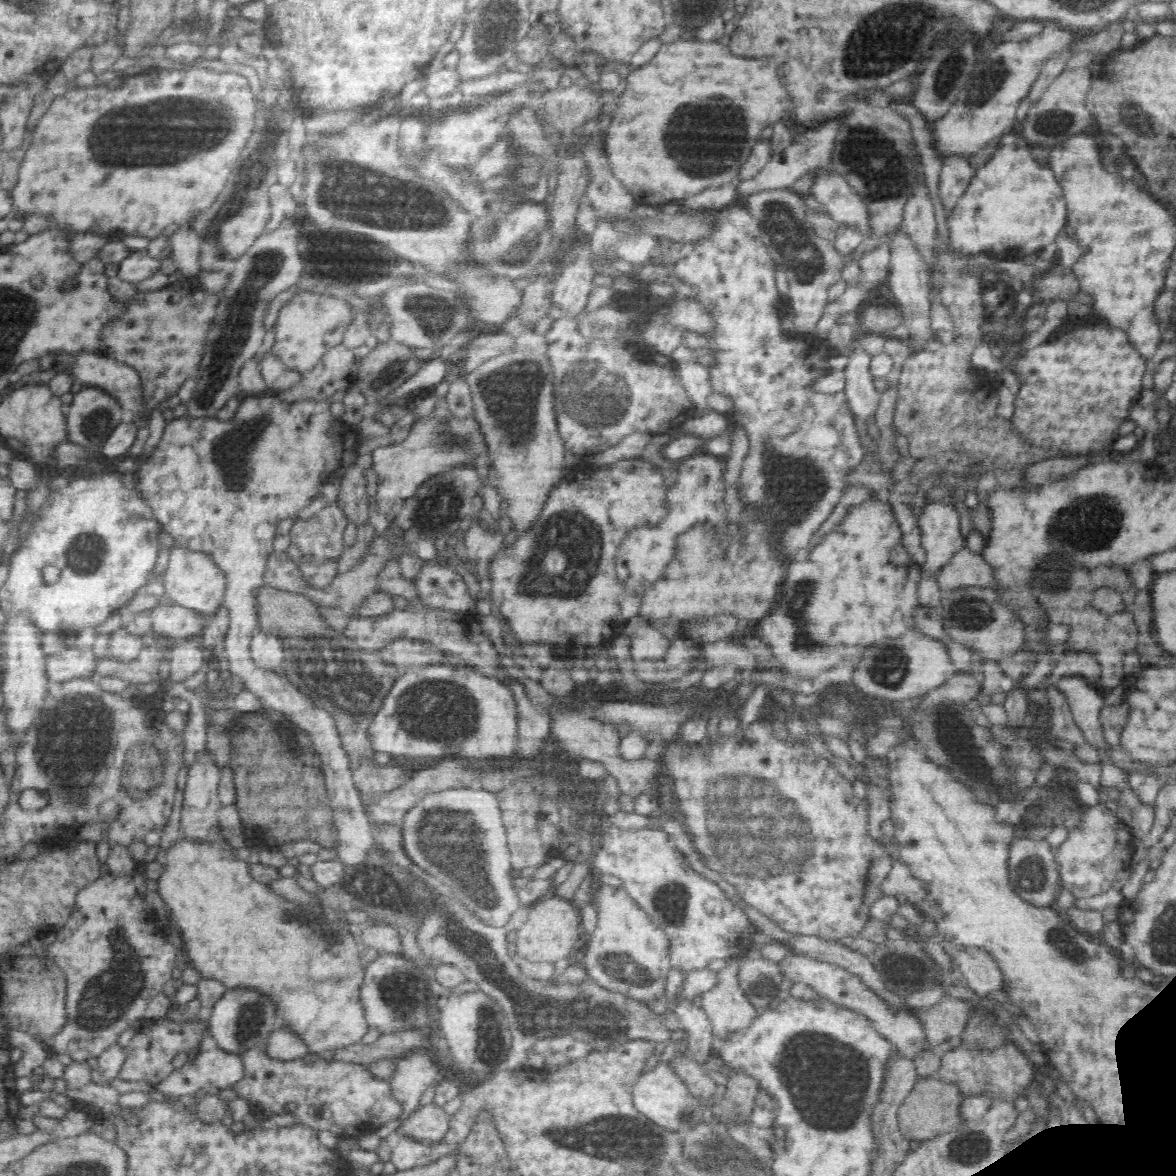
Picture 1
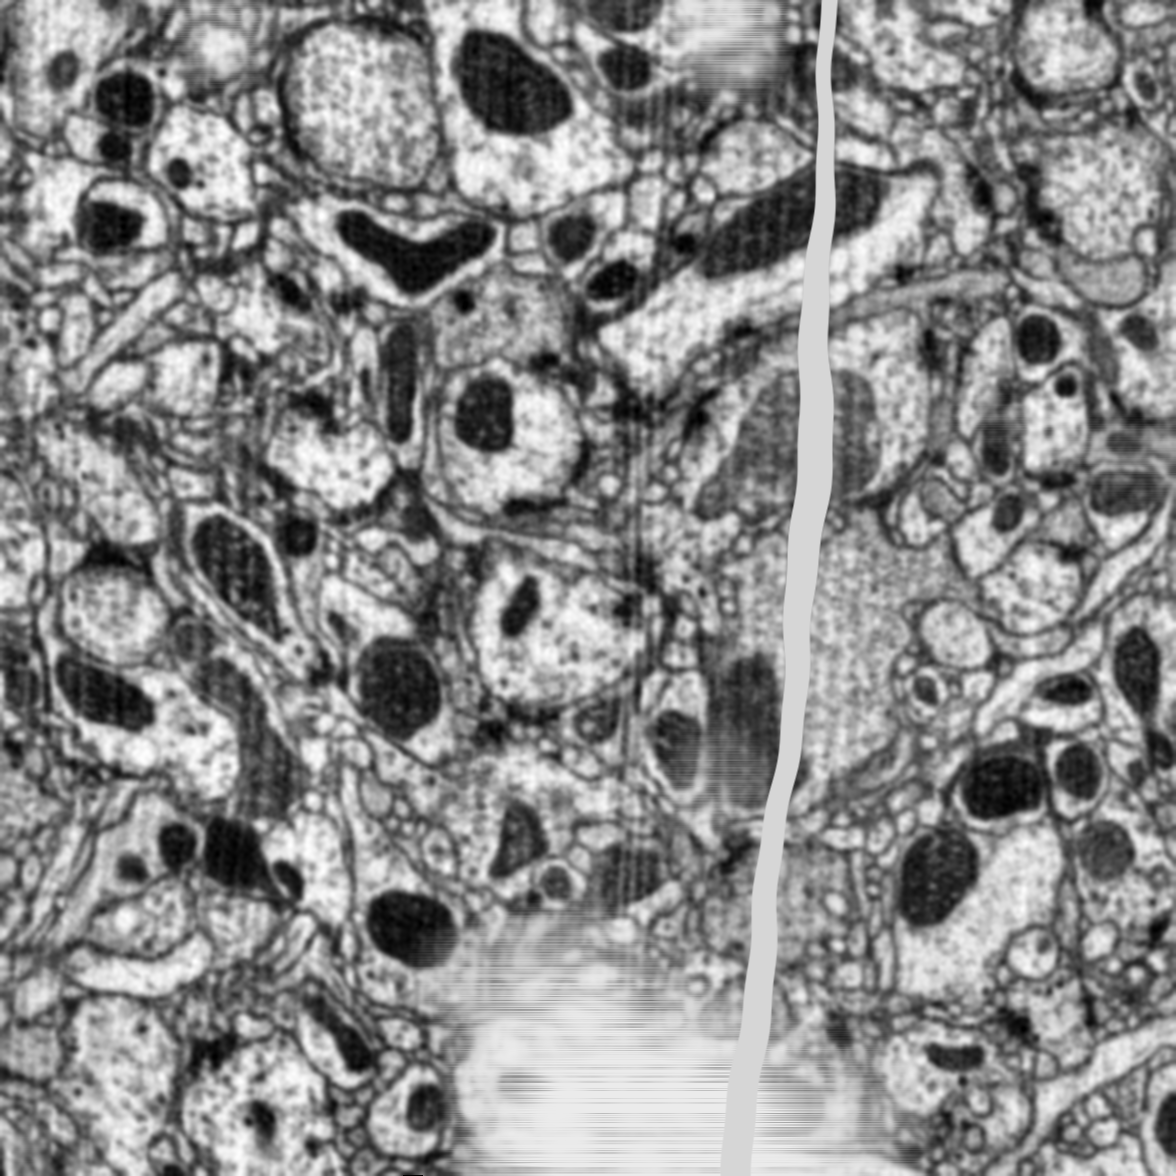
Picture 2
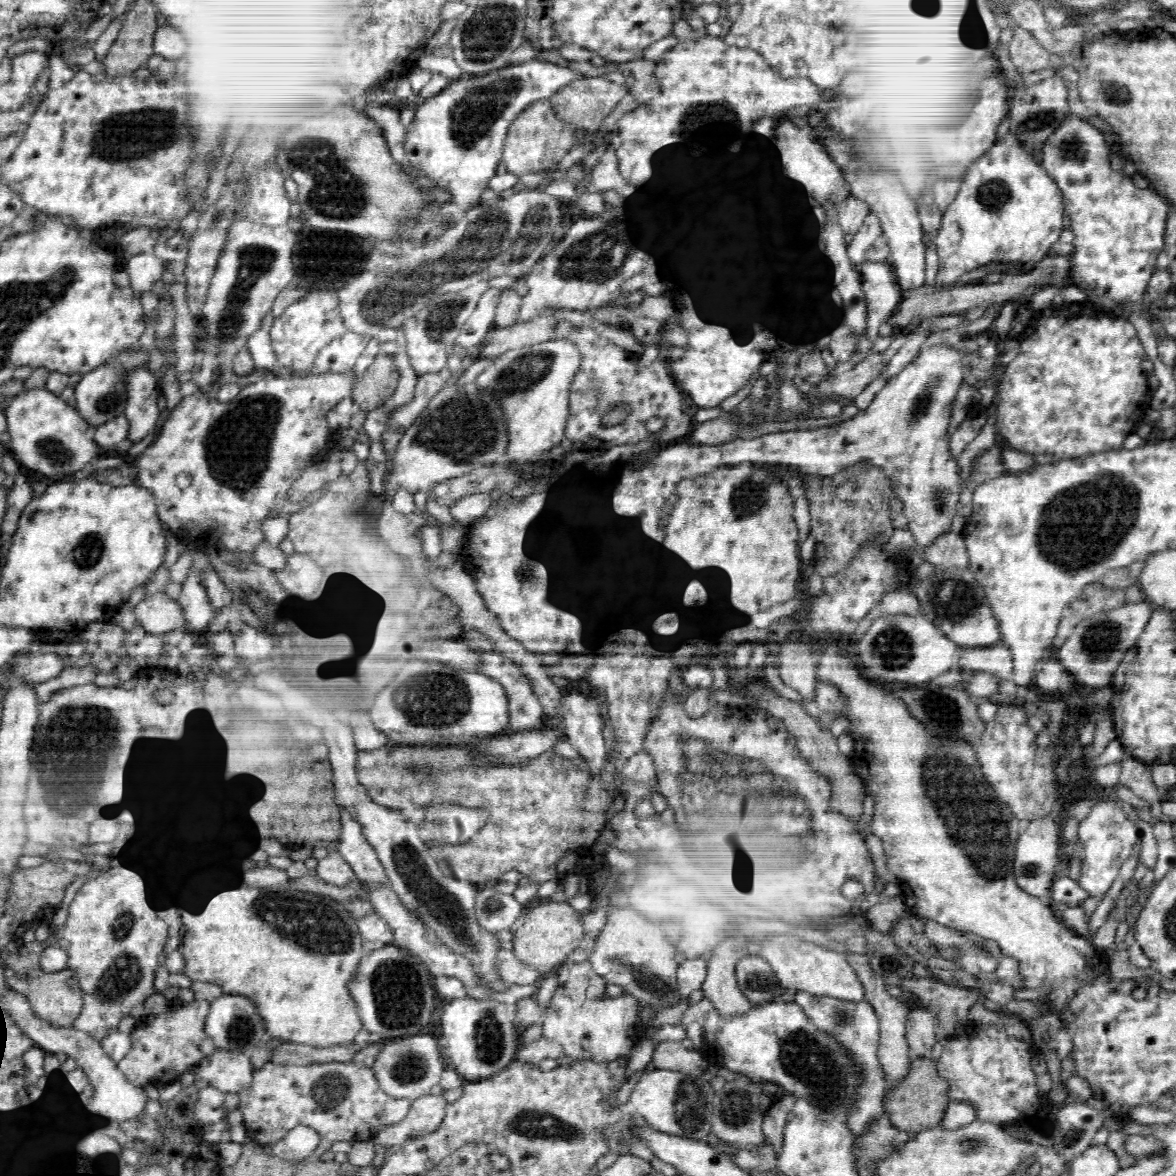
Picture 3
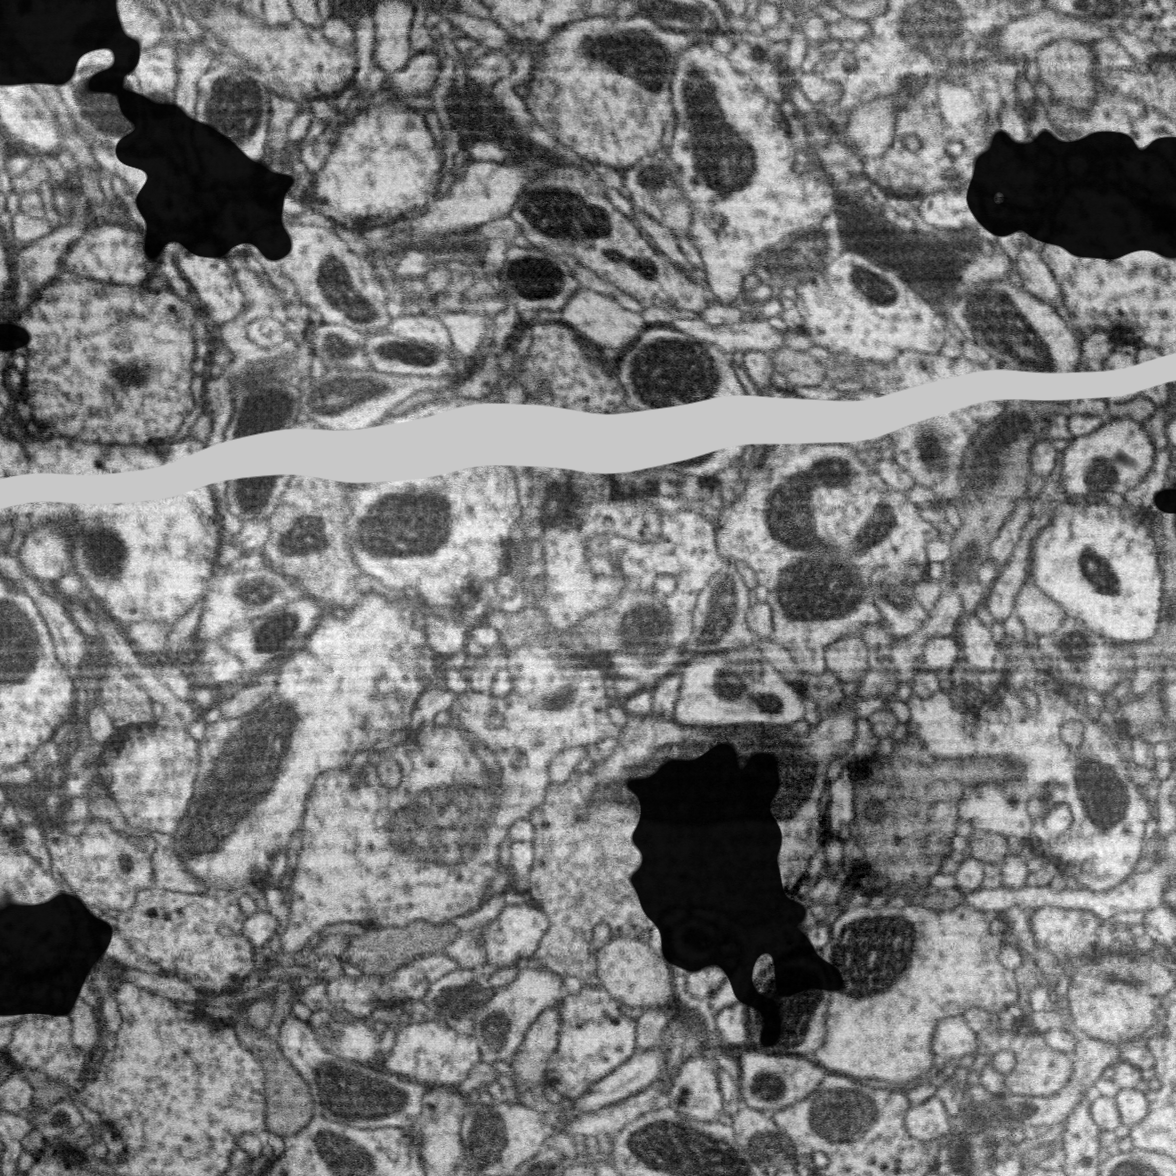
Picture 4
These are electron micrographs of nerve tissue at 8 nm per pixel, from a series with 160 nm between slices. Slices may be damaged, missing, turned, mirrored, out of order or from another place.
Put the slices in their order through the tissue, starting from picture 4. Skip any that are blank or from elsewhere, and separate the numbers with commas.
4, 2, 3, 1

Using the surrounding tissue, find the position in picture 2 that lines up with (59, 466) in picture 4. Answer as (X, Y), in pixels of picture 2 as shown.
(463, 57)

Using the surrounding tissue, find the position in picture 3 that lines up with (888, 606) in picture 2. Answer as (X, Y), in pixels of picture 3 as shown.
(573, 874)

